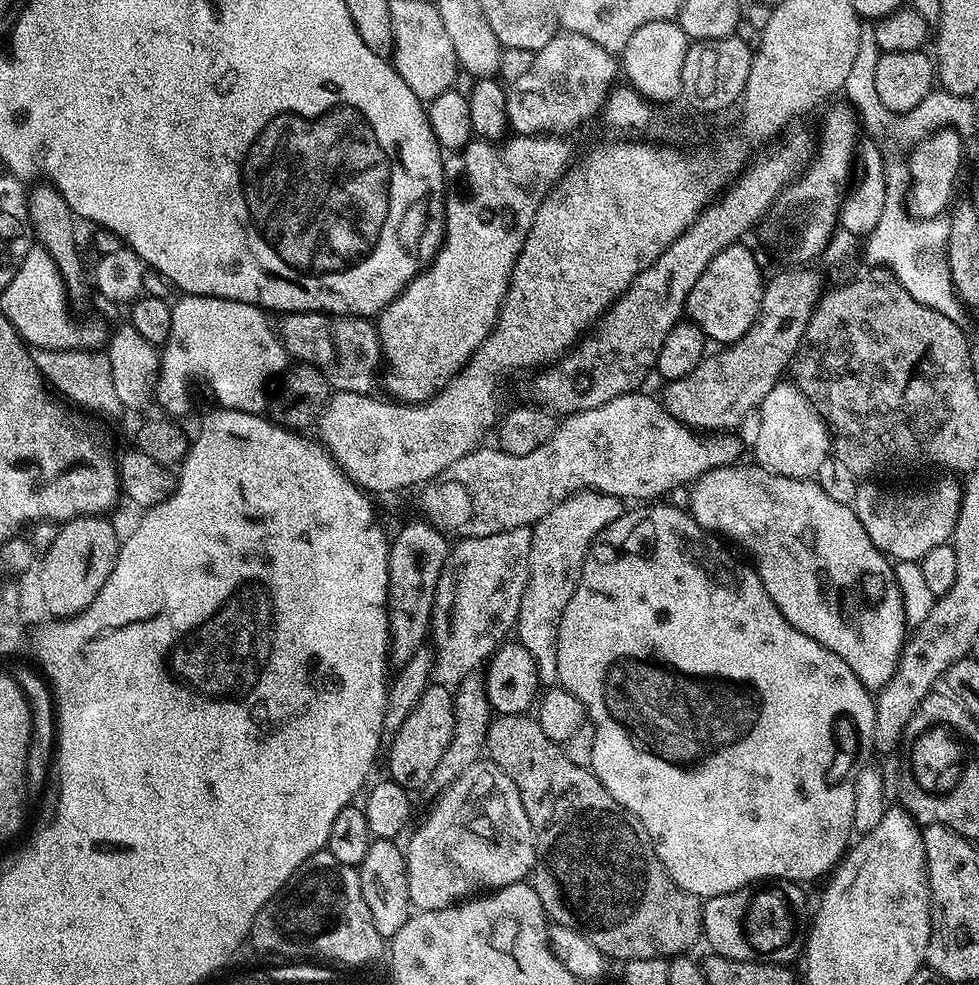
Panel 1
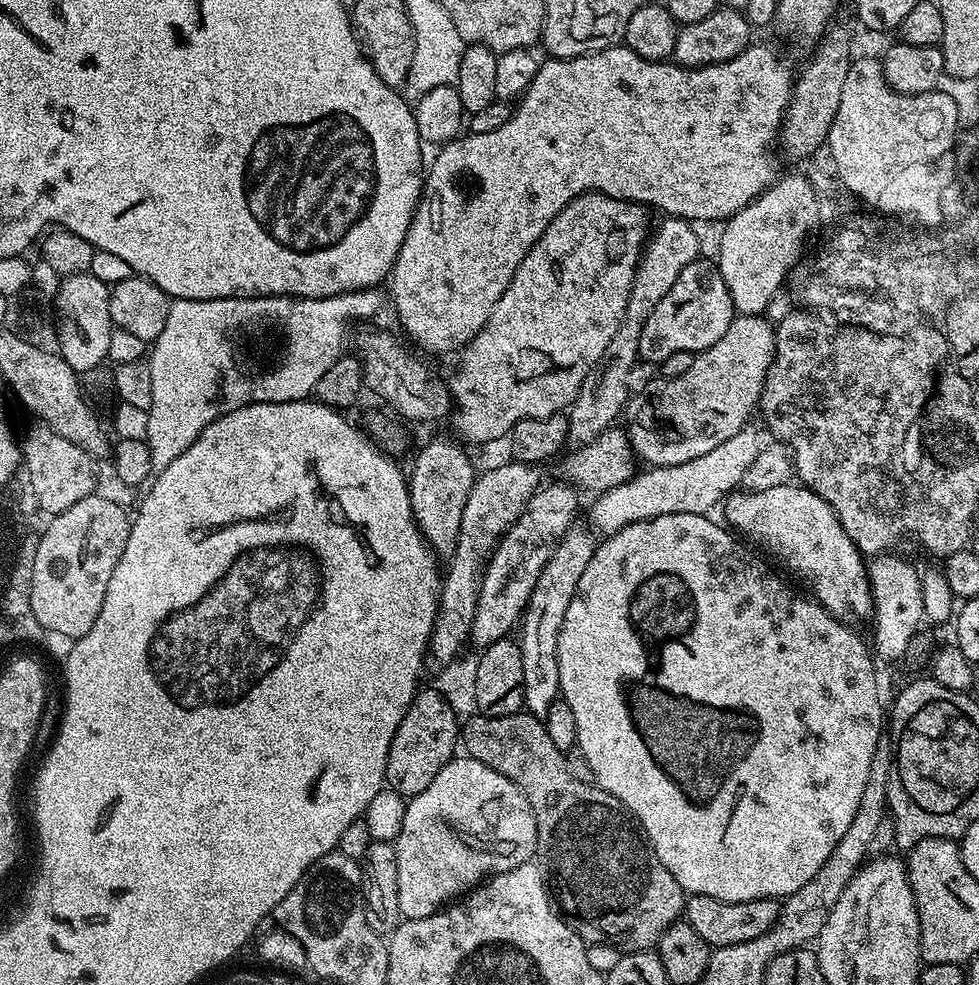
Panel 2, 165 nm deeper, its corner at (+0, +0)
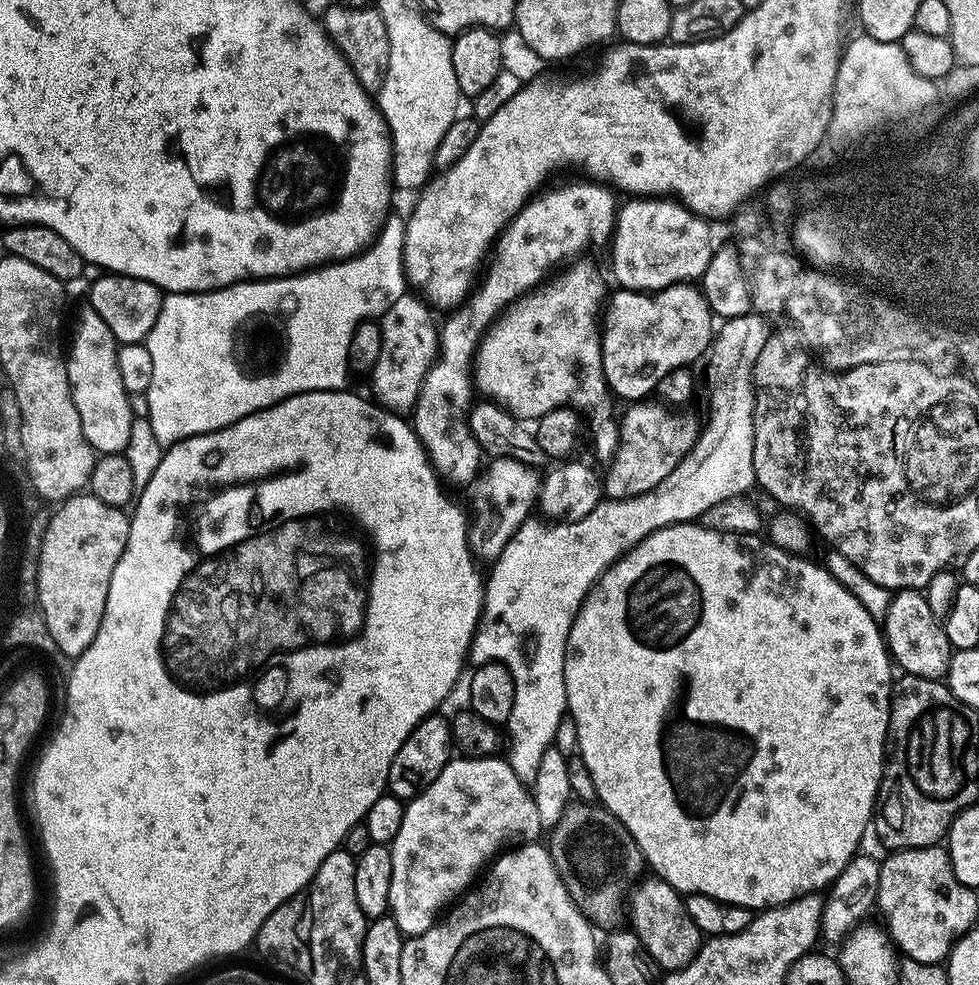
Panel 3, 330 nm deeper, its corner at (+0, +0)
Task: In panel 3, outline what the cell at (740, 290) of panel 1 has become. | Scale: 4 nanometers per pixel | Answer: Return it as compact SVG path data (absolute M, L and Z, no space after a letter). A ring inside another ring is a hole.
M691 283L671 284L669 288L661 288L654 293L616 290L612 301L610 300L611 296L602 312L599 334L604 377L613 397L620 399L621 396L627 402L640 402L651 397L657 391L662 378L671 371L694 365L692 363L699 356L701 359L707 353L714 339L714 313L709 308L703 291Z

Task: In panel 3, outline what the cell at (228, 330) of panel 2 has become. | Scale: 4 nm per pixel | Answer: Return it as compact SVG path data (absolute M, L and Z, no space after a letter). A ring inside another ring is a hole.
M389 215L380 229L375 240L363 252L348 257L347 260L329 262L323 266L317 266L307 272L297 272L295 276L278 276L266 280L245 280L242 284L231 284L225 288L219 288L213 292L173 292L165 295L162 302L162 310L158 314L158 322L154 322L154 330L150 330L146 341L148 348L148 360L152 363L152 381L148 384L148 411L147 420L153 427L154 435L163 446L177 444L179 440L185 440L188 436L201 436L207 432L217 432L219 428L225 428L231 424L237 424L242 418L246 418L255 412L261 412L263 408L274 406L294 394L303 392L334 392L349 387L348 351L352 341L352 333L366 319L380 318L384 312L390 310L394 304L406 292L406 277L404 275L404 226L406 220L402 215Z

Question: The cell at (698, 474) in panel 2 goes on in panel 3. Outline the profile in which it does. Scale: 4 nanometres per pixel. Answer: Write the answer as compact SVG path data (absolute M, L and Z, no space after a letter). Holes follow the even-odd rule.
M745 314L742 316L729 316L723 321L724 324L715 329L714 339L706 353L706 361L708 360L708 425L699 429L696 444L686 454L686 458L682 458L682 462L678 462L678 466L674 466L674 470L670 470L670 474L666 474L666 478L654 490L650 490L641 496L630 497L627 500L609 500L601 499L600 504L594 510L590 510L590 514L586 514L586 518L581 520L569 520L567 522L549 522L547 519L536 520L529 518L521 525L520 529L506 542L505 549L502 550L499 557L494 560L491 565L492 573L487 573L486 589L484 592L484 611L480 615L480 627L477 629L476 637L472 640L470 649L471 659L476 662L495 662L506 666L506 670L510 670L510 674L514 678L514 710L510 710L510 718L506 725L508 731L508 753L506 759L508 764L514 770L514 774L518 774L518 778L523 784L532 786L535 782L535 775L538 774L538 766L541 765L542 754L546 750L553 747L552 739L558 730L558 722L562 722L562 718L568 710L568 699L566 698L566 682L564 681L564 659L566 658L566 646L570 638L570 630L574 626L576 615L580 613L580 607L584 605L584 599L588 597L592 587L596 585L596 581L600 579L600 575L607 568L612 567L624 553L631 550L635 544L640 544L652 532L656 532L659 528L668 528L672 524L687 524L695 521L706 510L710 510L710 506L718 506L724 500L734 500L743 497L743 492L748 492L754 488L756 484L756 475L754 474L754 406L756 405L756 390L752 386L752 367L754 362L758 362L758 354L762 354L762 346L766 346L770 335L768 329L769 322L763 315Z

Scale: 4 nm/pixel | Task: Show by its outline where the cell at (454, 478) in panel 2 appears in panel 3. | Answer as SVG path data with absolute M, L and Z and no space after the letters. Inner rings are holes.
M584 180L578 181L577 184L564 184L561 188L552 188L549 192L541 191L520 209L519 214L496 237L494 247L490 252L490 259L487 261L488 269L486 269L486 264L478 283L471 289L470 295L463 304L447 313L448 321L439 329L439 355L425 374L415 407L410 412L410 423L416 430L416 436L424 443L433 467L446 480L448 478L458 484L468 484L475 476L475 480L477 479L482 468L482 463L480 464L482 449L471 432L468 418L474 407L474 399L472 400L474 361L485 333L500 319L505 309L533 290L539 289L542 284L540 279L543 276L550 275L559 264L574 259L587 246L592 232L608 234L616 227L618 200L612 197L613 189L600 182Z

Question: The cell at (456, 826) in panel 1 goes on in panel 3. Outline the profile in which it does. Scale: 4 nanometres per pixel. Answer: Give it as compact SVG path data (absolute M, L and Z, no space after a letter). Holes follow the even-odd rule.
M495 755L453 758L448 761L442 774L438 774L438 778L434 778L434 782L422 790L422 794L405 803L402 827L398 829L398 838L394 838L390 845L392 877L388 903L390 914L404 931L405 937L421 936L430 930L441 913L473 887L474 881L493 857L509 846L527 844L539 837L536 835L541 835L538 807L529 785L523 784L518 774L514 774L507 759L496 759Z

